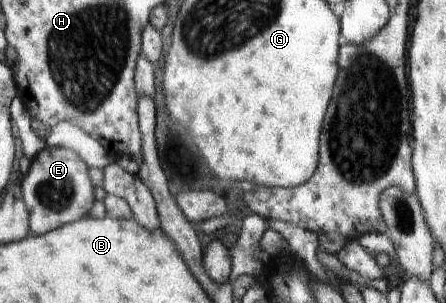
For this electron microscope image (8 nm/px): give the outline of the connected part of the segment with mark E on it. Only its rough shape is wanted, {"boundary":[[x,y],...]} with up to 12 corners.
{"boundary":[[45,146],[20,183],[31,233],[89,215],[88,165]]}

